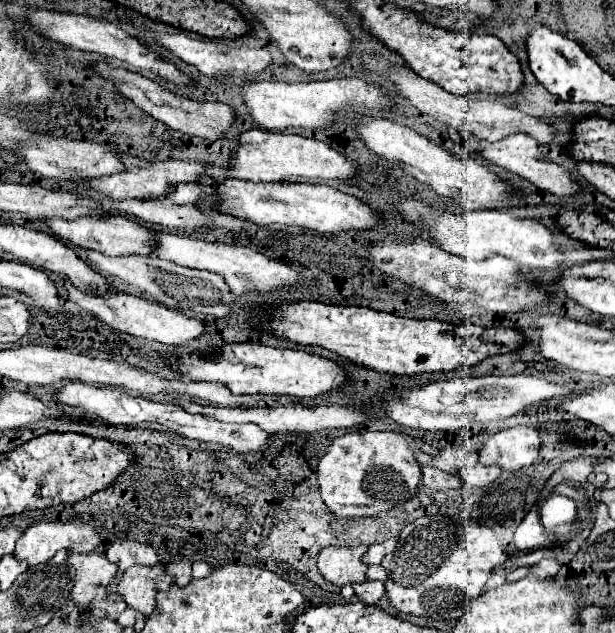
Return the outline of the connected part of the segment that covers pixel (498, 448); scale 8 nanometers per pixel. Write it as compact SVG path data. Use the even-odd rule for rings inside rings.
M531 426L505 428L485 440L479 462L485 466L497 464L503 470L519 470L537 460L539 444L539 432Z

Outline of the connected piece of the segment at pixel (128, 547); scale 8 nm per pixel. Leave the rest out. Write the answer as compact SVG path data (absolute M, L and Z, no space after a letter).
M117 540L109 546L107 558L119 564L119 576L133 564L153 566L157 562L157 552L149 544L141 544L137 540Z

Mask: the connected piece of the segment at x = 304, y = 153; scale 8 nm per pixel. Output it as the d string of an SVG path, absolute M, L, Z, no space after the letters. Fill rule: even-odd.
M261 128L245 130L239 134L239 142L235 150L227 158L227 166L221 166L227 178L263 182L263 180L287 180L291 176L301 178L351 178L357 174L357 168L351 160L341 156L337 150L327 144L303 136L289 136L283 132L269 132Z

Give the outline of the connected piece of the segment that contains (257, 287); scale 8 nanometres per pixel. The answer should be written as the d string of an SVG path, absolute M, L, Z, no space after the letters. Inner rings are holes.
M155 232L155 244L153 244L153 256L159 256L163 260L171 260L179 266L189 266L197 270L209 270L215 274L221 274L225 282L229 284L231 292L235 296L243 292L265 292L275 290L279 286L293 286L299 282L299 274L291 270L283 262L275 262L251 248L235 246L235 244L221 244L221 242L207 242L201 238L191 238L187 234L175 234L175 232Z

